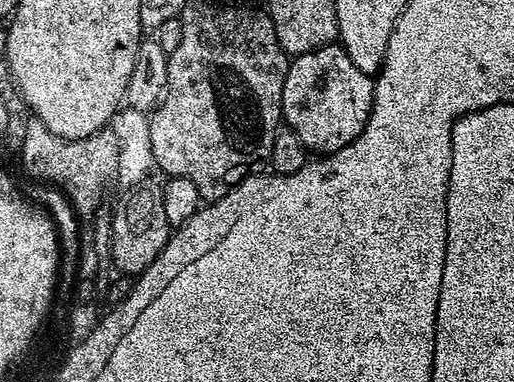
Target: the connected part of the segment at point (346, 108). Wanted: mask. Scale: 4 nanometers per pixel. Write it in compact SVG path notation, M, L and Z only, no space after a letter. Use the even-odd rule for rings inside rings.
M340 45L321 47L290 59L284 81L282 117L310 153L329 153L354 143L374 108L375 80L356 65Z

